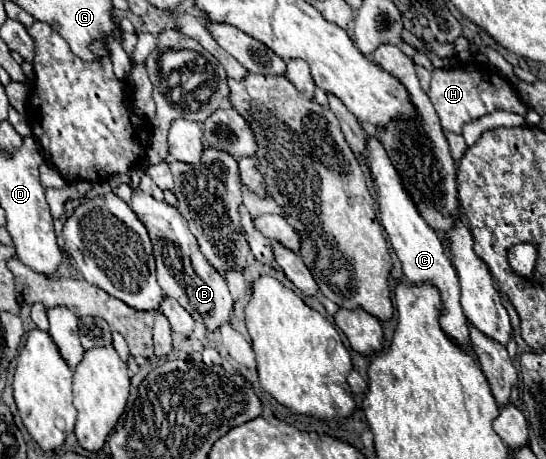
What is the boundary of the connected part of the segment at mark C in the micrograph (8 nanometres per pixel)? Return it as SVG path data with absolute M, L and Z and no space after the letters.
M367 135L365 143L367 143L367 167L373 175L375 185L377 185L377 203L379 203L379 213L381 213L381 225L389 235L389 241L393 245L395 255L403 263L405 277L411 283L431 281L439 287L441 299L443 299L443 309L445 309L445 313L441 315L441 327L455 343L467 345L469 343L467 317L463 315L463 309L459 305L459 279L455 275L455 269L451 267L451 259L447 255L447 249L443 247L439 235L421 217L419 209L415 207L411 195L407 193L407 189L401 181L399 171L393 167L391 159L387 157L383 143L373 135Z

